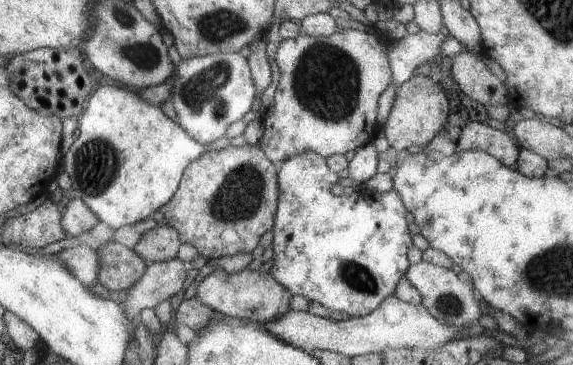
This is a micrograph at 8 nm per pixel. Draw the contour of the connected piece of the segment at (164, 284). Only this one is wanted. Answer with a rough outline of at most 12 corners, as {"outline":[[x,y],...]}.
{"outline":[[189,262],[148,263],[123,309],[138,320],[183,289]]}

